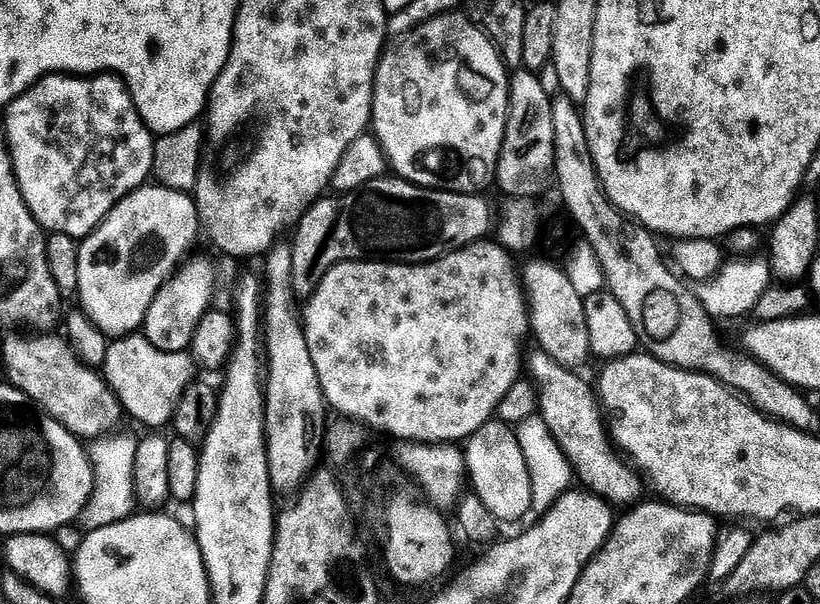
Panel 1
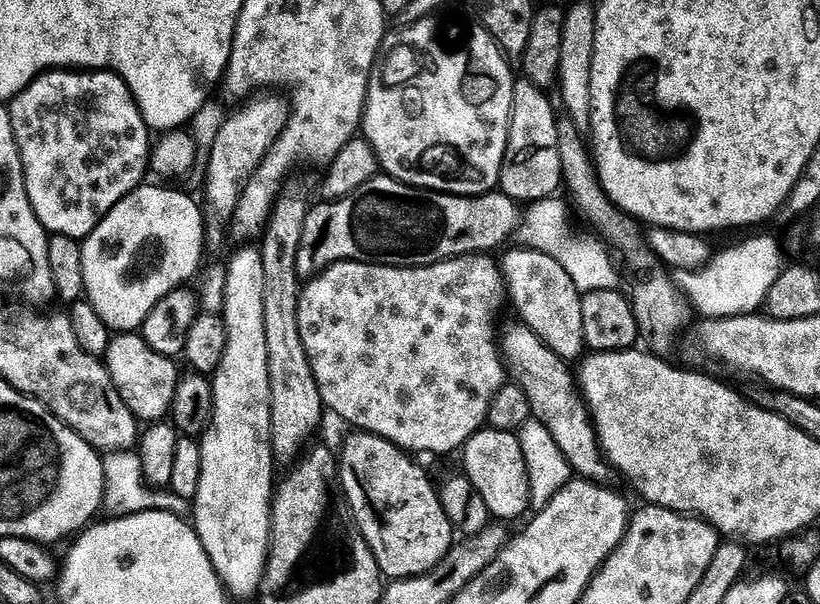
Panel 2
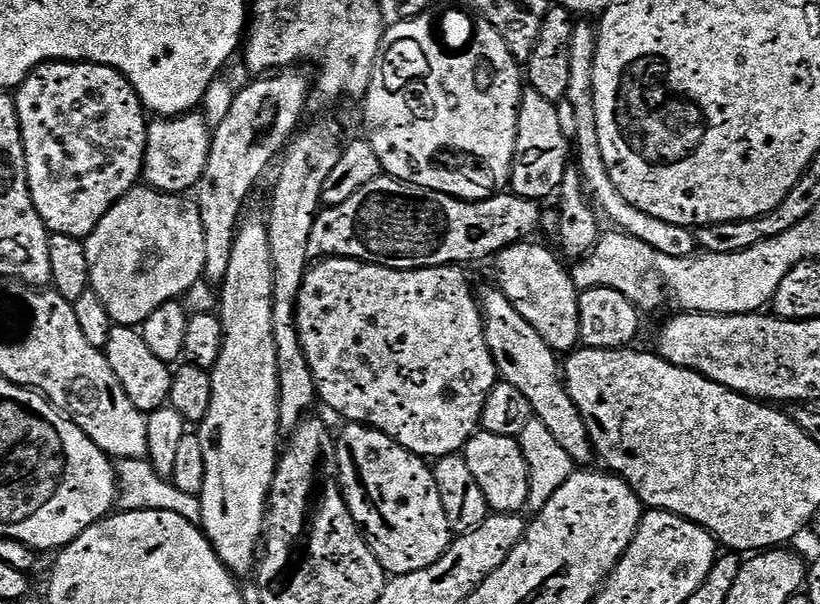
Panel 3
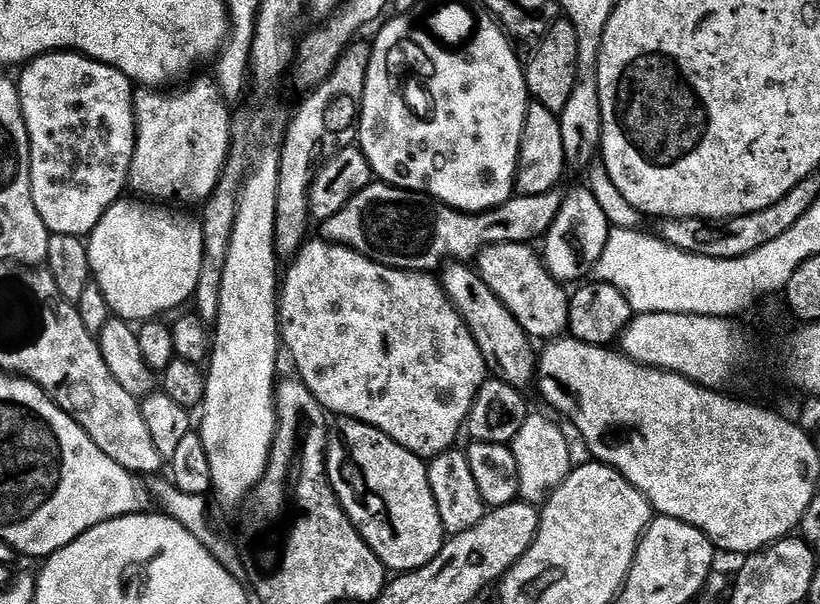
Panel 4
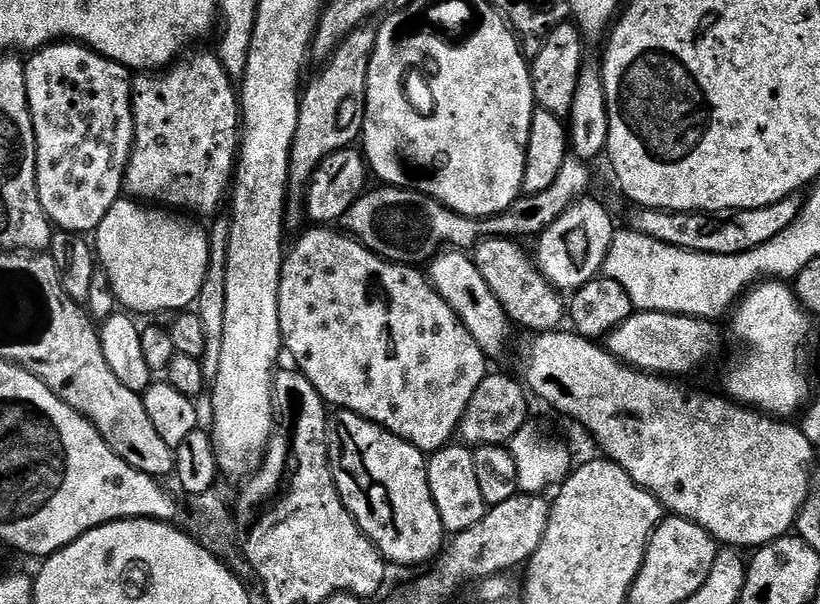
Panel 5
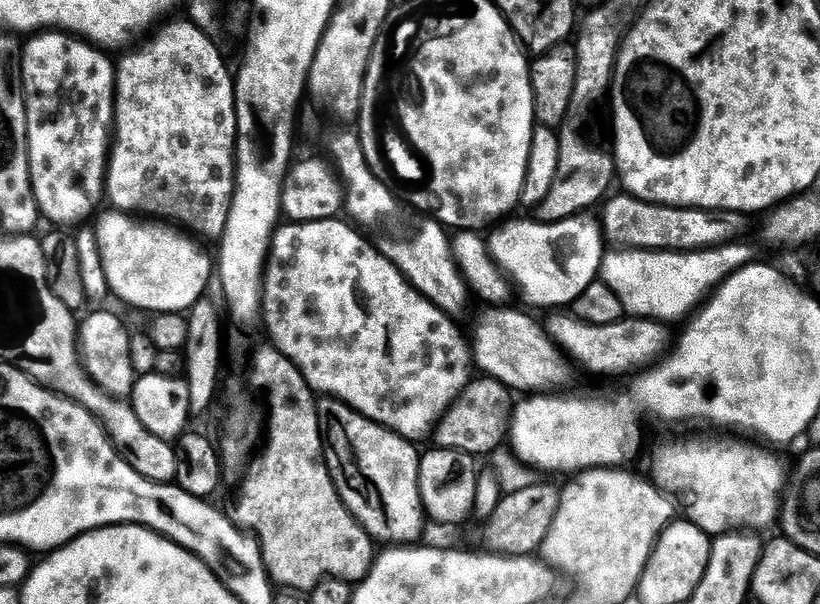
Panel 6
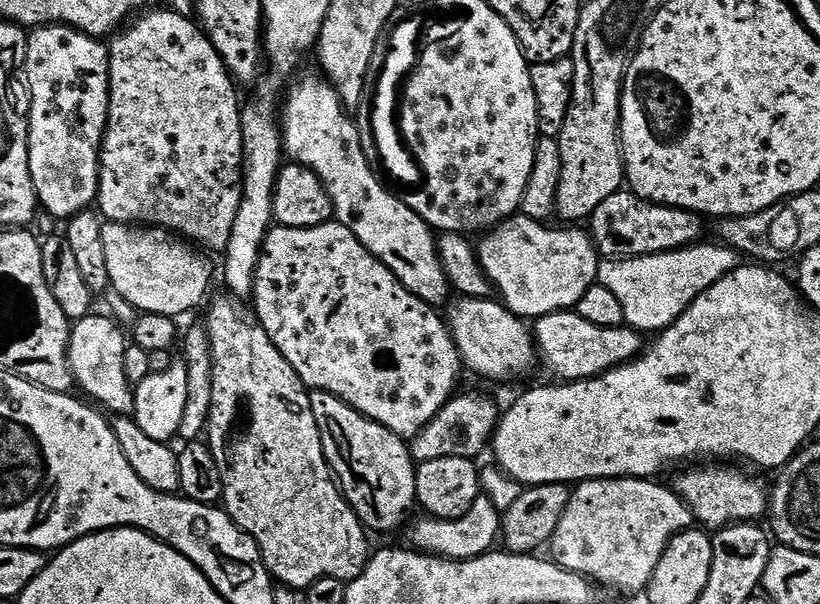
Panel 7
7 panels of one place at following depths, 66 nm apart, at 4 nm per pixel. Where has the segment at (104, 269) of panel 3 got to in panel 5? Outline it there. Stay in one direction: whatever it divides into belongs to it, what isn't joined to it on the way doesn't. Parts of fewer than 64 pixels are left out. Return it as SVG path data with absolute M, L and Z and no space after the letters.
M121 198L109 210L106 218L95 230L94 256L104 267L107 287L111 289L115 299L125 304L127 311L136 312L172 312L187 309L195 305L200 298L202 282L207 274L210 255L210 240L196 228L183 224L179 215L169 214L156 206L145 206L132 198Z

